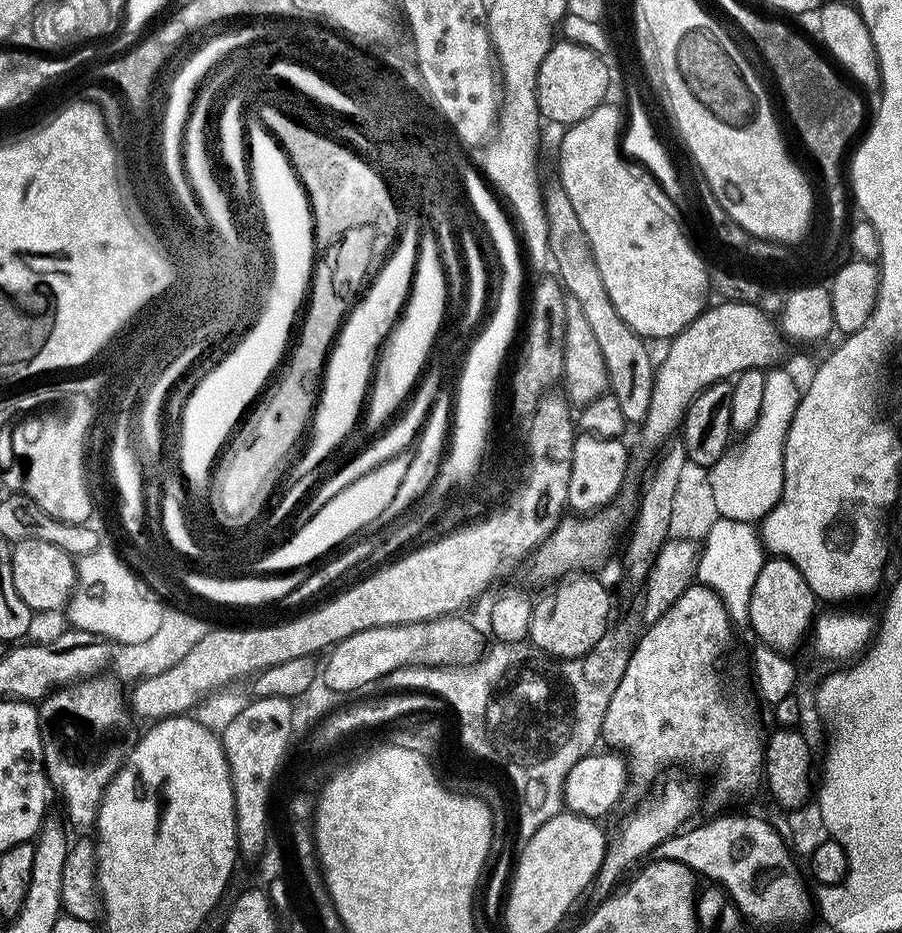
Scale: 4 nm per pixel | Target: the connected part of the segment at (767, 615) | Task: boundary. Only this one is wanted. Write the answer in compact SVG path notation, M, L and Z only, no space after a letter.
M768 558L765 559L758 574L758 582L754 582L754 590L750 594L747 623L752 624L758 638L756 640L761 645L768 645L781 654L788 654L807 632L809 635L816 607L816 595L810 590L806 578L802 578L800 571L789 560Z

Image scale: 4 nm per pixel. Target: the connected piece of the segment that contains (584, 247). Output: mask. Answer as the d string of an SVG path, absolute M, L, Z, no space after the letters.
M557 194L544 205L549 222L549 248L553 252L552 263L555 275L563 285L565 293L582 306L582 314L586 314L586 322L590 322L590 331L598 346L602 349L602 358L608 371L608 387L618 401L623 417L629 424L643 423L646 410L649 409L649 396L652 393L654 356L648 353L645 337L639 336L618 314L610 294L606 294L606 286L602 282L602 274L598 270L598 262L592 253L590 238L586 238L586 230L582 230L582 222L578 222L578 214L574 214L574 206L570 206L563 195Z

